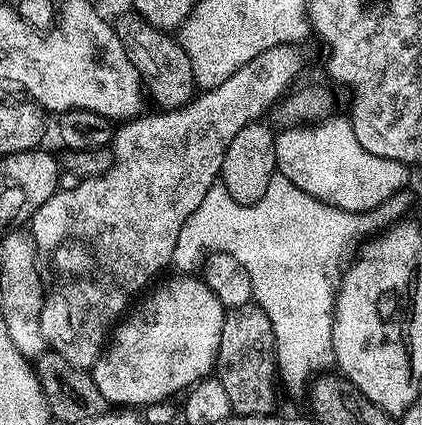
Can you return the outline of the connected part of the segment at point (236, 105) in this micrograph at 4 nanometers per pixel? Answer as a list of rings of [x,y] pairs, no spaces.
[[[295,43],[276,45],[262,54],[258,54],[256,58],[250,59],[250,62],[242,66],[240,70],[235,70],[234,74],[230,75],[230,78],[226,79],[226,82],[217,88],[201,91],[184,107],[171,110],[156,110],[153,116],[141,114],[135,120],[121,123],[112,133],[110,145],[112,165],[110,170],[106,170],[101,176],[92,176],[89,180],[81,180],[78,186],[74,186],[74,190],[58,190],[53,196],[46,198],[46,202],[42,202],[42,206],[38,206],[38,210],[30,221],[30,231],[36,243],[36,251],[40,262],[40,275],[44,281],[44,306],[40,325],[42,326],[44,341],[51,351],[62,354],[62,358],[66,358],[66,362],[70,362],[74,366],[85,370],[93,368],[96,364],[96,359],[104,351],[106,341],[109,339],[117,321],[129,311],[133,301],[157,279],[155,276],[164,267],[169,267],[172,264],[174,246],[178,246],[178,234],[182,234],[182,226],[186,222],[186,218],[190,218],[190,214],[194,214],[194,210],[198,210],[198,206],[202,206],[202,198],[206,198],[210,186],[214,186],[221,179],[220,171],[223,166],[223,155],[226,154],[227,146],[233,141],[234,136],[247,124],[259,121],[262,117],[260,115],[264,111],[265,115],[293,87],[291,84],[295,82],[296,75],[304,68],[304,56],[298,49],[300,48]]]

